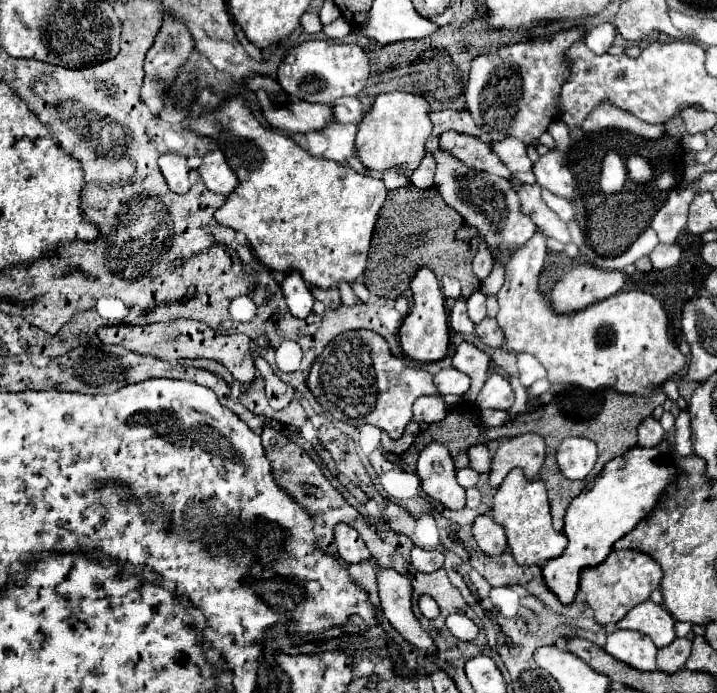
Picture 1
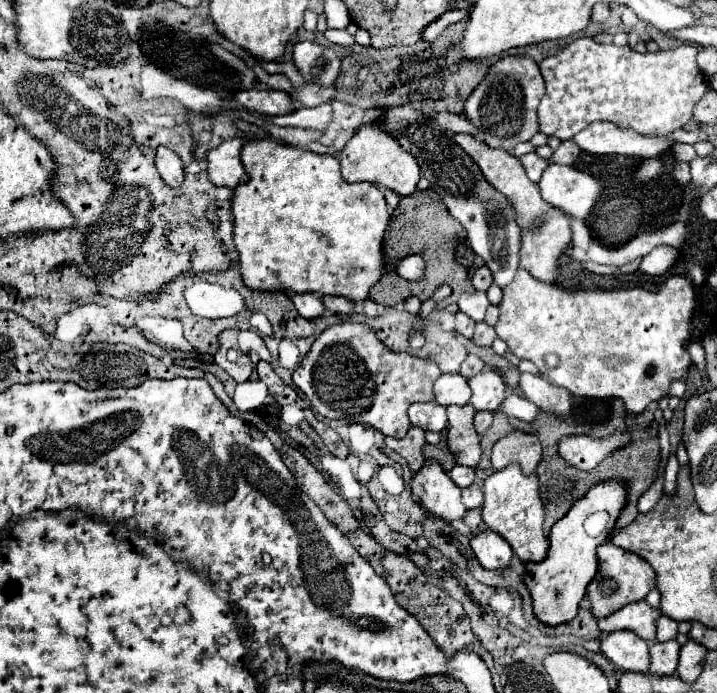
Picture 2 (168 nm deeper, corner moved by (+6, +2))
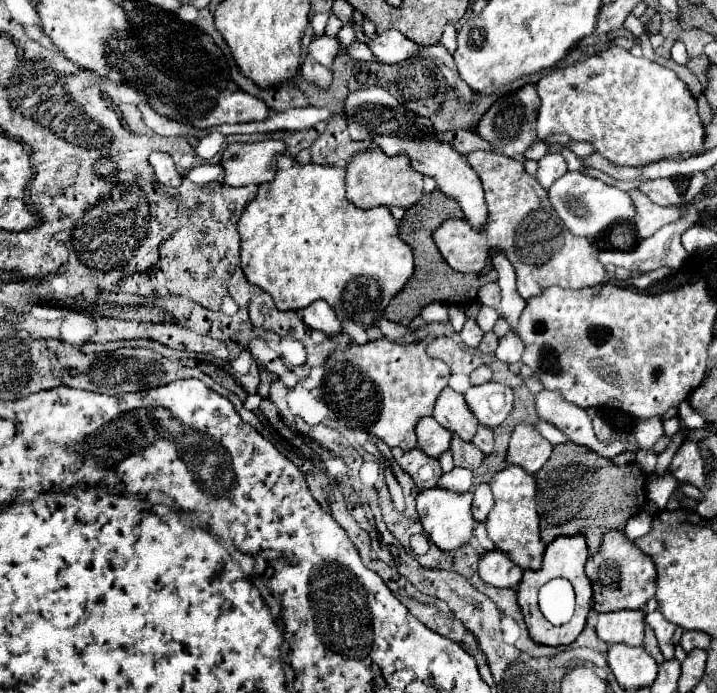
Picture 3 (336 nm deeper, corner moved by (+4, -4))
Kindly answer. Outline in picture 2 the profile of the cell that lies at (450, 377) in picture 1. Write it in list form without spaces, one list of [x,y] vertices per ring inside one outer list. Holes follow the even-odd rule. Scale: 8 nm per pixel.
[[[442,374],[434,382],[434,394],[440,406],[464,406],[470,402],[470,386],[460,374]]]

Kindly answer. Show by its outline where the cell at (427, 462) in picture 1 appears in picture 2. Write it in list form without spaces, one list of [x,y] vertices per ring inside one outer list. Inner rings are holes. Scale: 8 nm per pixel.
[[[426,460],[422,470],[412,478],[410,490],[416,502],[432,516],[446,524],[464,518],[468,508],[462,504],[462,490],[450,480],[444,468],[434,462]]]

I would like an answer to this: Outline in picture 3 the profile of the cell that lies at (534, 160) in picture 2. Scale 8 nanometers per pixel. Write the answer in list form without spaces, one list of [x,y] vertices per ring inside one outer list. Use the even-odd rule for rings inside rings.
[[[548,154],[538,162],[538,172],[536,172],[536,180],[548,190],[552,186],[554,180],[558,180],[562,174],[566,174],[566,162],[560,154]]]

